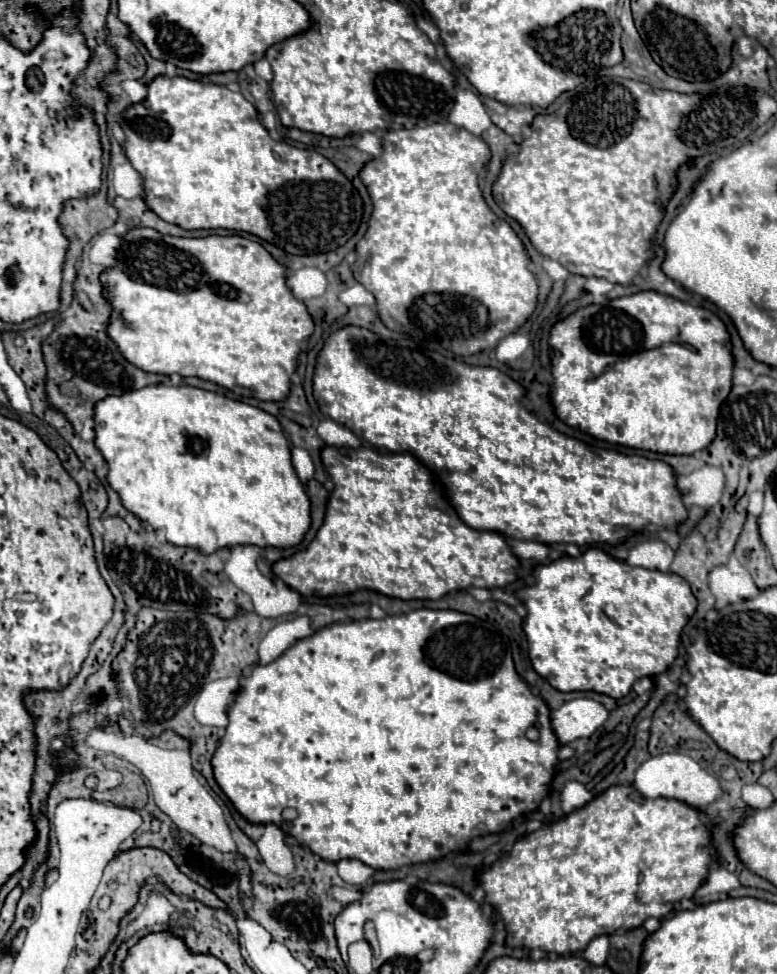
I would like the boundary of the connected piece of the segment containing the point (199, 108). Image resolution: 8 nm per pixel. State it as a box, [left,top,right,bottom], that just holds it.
[120,75,362,255]

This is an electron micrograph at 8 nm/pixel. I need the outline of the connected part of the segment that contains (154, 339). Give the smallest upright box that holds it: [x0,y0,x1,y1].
[100,227,314,401]

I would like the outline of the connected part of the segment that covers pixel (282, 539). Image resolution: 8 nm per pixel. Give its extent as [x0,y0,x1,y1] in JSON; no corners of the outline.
[94,385,310,553]

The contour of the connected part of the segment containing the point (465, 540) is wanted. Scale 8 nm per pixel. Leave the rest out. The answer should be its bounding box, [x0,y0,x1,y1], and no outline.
[272,445,518,599]

